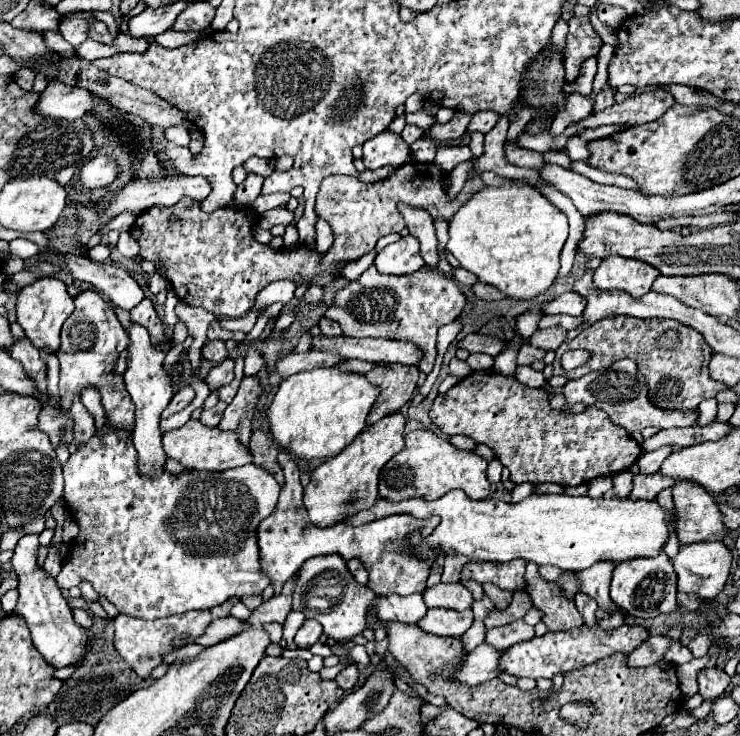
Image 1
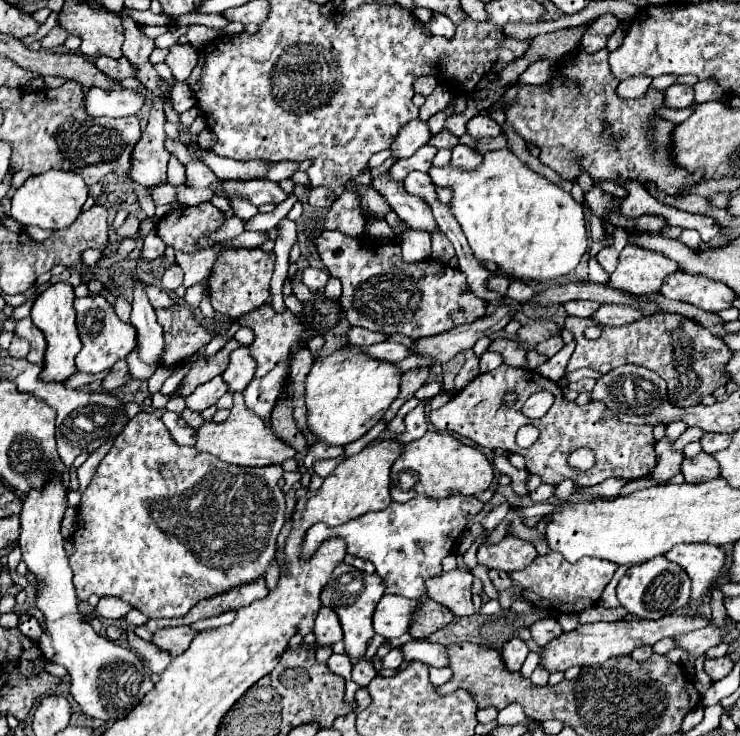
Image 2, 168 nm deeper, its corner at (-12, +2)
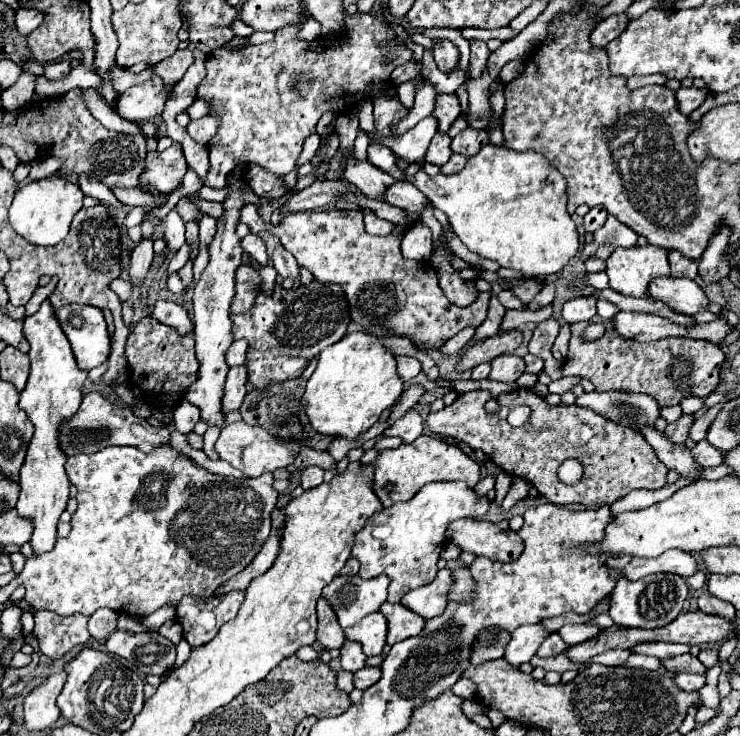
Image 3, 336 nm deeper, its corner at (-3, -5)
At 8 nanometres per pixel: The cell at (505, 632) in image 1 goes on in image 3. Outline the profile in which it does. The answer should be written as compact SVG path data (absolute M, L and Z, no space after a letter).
M551 632L543 642L541 642L541 646L539 646L539 650L537 650L537 656L557 656L557 654L561 654L563 650L567 650L567 644L561 640L561 636L557 634L557 632Z

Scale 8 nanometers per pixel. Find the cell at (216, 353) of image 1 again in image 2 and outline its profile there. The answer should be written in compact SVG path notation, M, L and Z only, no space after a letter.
M240 347L230 353L228 369L222 373L224 383L228 385L228 393L242 393L246 385L252 381L256 373L256 361L252 359L246 347Z

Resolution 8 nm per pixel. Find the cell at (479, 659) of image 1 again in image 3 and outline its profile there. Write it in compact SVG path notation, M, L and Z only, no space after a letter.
M529 624L529 626L519 626L515 630L515 634L511 636L511 642L505 648L505 660L511 666L521 666L523 662L529 662L531 656L535 654L535 650L539 648L539 642L543 642L543 638L549 632L539 626L539 624Z

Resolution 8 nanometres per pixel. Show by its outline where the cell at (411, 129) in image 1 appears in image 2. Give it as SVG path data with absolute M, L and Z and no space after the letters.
M450 103L444 111L438 111L434 117L428 119L428 127L430 127L430 131L432 131L432 133L440 133L440 131L444 129L444 123L446 123L446 119L448 119L450 115L454 115L454 107L452 107L452 103Z

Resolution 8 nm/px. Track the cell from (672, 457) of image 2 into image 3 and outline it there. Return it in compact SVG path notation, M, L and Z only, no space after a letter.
M685 414L685 416L679 418L677 422L667 424L667 428L665 428L665 438L671 440L673 444L677 444L677 446L685 446L685 440L687 440L687 434L689 434L691 424L693 424L693 416L687 416L687 414Z

